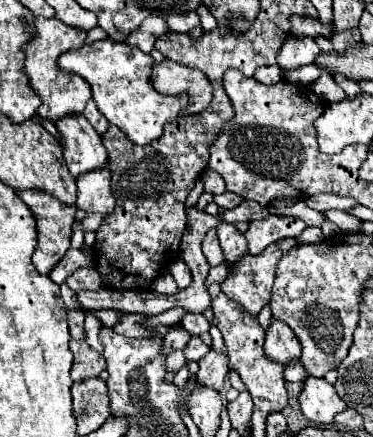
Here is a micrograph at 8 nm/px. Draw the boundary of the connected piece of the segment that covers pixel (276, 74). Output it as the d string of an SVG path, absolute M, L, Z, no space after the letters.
M273 64L273 66L261 66L261 68L255 72L253 78L259 80L261 84L275 84L275 82L283 80L283 76L281 76L281 68L279 68L277 64Z

